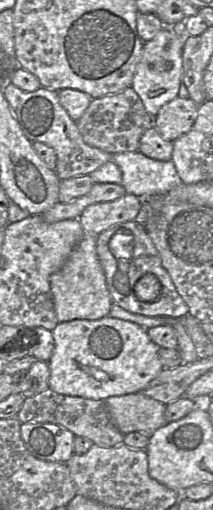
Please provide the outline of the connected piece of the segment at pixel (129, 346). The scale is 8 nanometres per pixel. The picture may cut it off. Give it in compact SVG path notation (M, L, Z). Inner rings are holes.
M109 315L99 320L74 319L59 322L52 335L54 350L48 362L49 388L58 394L105 400L111 396L138 393L164 369L158 355L159 347L149 338L147 330L130 321Z

